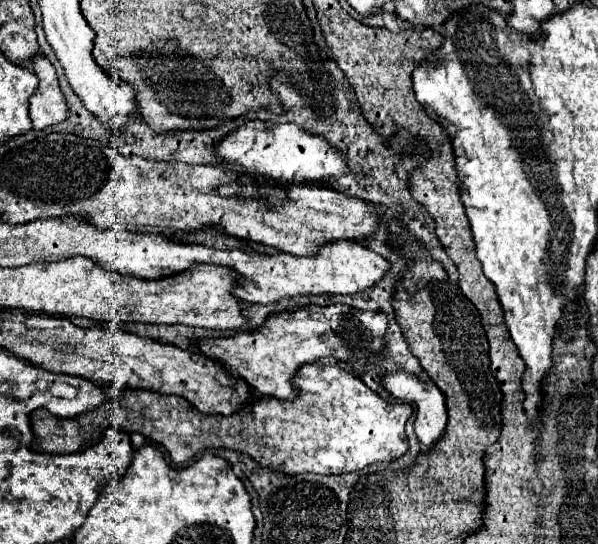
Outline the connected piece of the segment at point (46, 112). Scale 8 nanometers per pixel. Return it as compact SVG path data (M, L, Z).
M44 55L32 57L32 71L38 77L38 87L30 97L30 119L34 129L44 129L54 123L60 123L68 117L68 107L64 103L64 95L58 87L56 69Z

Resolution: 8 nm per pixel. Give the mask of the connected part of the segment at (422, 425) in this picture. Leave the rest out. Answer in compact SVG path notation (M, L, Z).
M404 371L388 373L382 379L382 385L390 391L392 397L402 401L414 401L414 431L424 447L432 447L448 427L444 393L432 381L420 381L418 377Z

